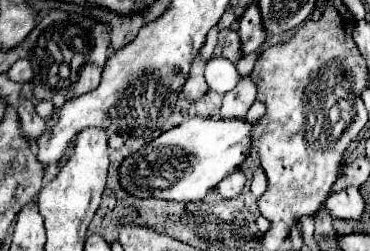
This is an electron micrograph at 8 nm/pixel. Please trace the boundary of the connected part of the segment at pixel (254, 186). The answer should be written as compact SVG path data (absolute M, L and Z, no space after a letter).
M257 167L255 173L253 173L253 179L251 179L251 193L253 193L255 197L259 197L265 189L267 189L267 177L265 173L261 171L261 167Z

